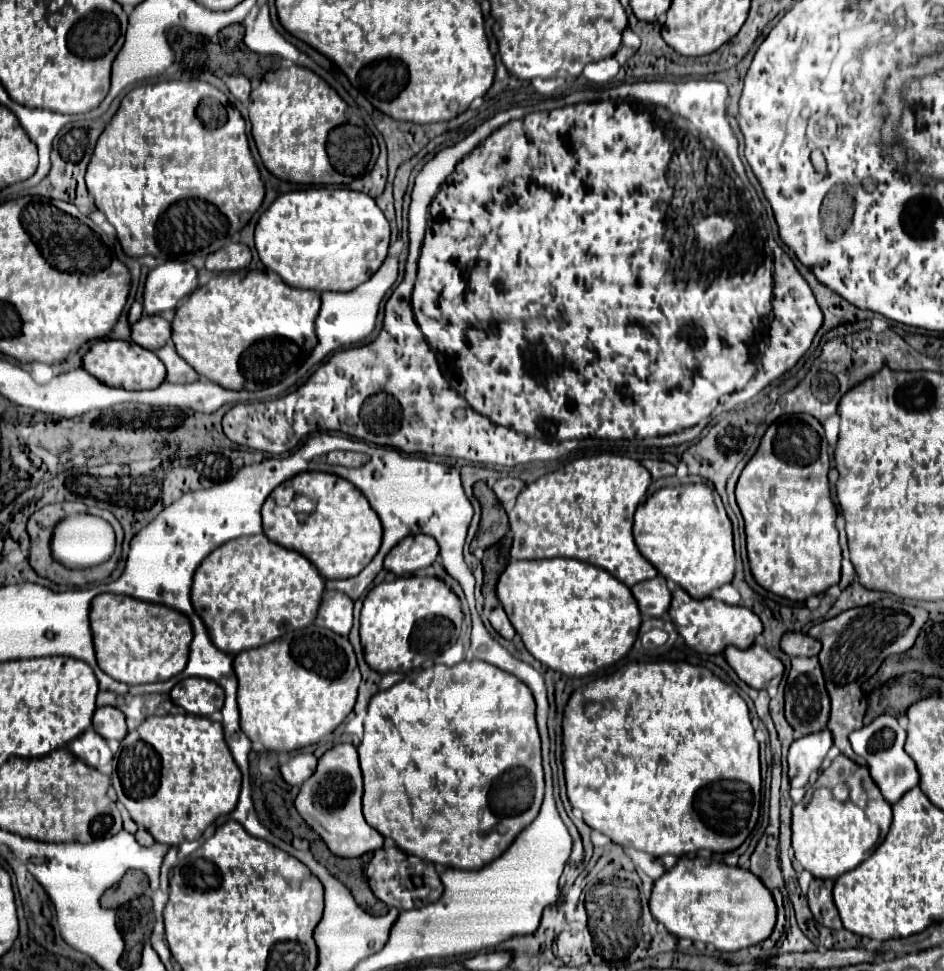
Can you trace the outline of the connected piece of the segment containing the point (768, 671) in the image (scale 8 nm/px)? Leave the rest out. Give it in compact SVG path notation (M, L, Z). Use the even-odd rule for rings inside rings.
M752 645L746 651L728 647L724 655L730 667L736 671L736 675L754 689L768 689L770 685L778 687L782 681L782 661L760 645Z

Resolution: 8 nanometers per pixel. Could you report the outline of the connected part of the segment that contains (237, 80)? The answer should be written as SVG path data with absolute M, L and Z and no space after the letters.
M244 75L230 77L230 79L228 79L228 89L230 89L230 93L232 93L236 99L240 99L242 103L246 103L248 97L250 97L250 81L248 81L248 77L244 77Z

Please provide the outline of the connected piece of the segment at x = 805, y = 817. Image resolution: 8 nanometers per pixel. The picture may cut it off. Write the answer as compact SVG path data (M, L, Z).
M838 755L828 769L820 773L814 785L808 787L804 799L800 805L792 809L792 849L794 857L802 863L804 869L808 869L816 877L824 879L836 879L838 875L854 869L862 861L870 857L870 853L876 849L880 841L880 827L884 825L884 833L888 833L888 827L892 823L892 807L884 799L878 785L872 781L868 767L862 767L854 763L852 759Z

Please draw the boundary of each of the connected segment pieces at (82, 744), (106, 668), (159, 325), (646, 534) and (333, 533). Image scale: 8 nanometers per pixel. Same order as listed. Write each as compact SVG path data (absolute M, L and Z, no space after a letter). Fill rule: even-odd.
M88 729L80 737L76 737L76 741L68 745L68 751L94 769L100 769L112 761L112 751L106 739L100 737L94 729Z
M102 593L90 605L90 629L94 633L100 669L126 685L168 681L186 667L192 625L184 613L166 605L146 603L128 595Z
M144 313L142 319L134 323L132 327L134 327L132 339L144 349L156 351L170 341L170 323L158 315Z
M676 479L654 481L636 509L634 541L638 551L666 579L684 587L690 597L708 597L734 579L732 523L720 497L706 483L678 483Z
M322 471L300 473L274 489L262 507L262 527L268 539L306 555L326 579L358 575L382 543L382 523L368 499L350 481ZM286 485L294 485L292 493L284 493Z

